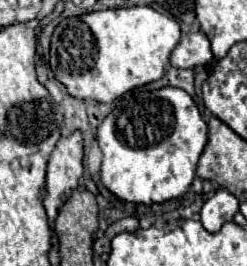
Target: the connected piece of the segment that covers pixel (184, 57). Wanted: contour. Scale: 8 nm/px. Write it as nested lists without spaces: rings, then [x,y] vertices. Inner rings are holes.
[[[201,32],[183,34],[175,50],[171,52],[173,68],[195,68],[199,64],[209,64],[213,60],[209,40]]]

